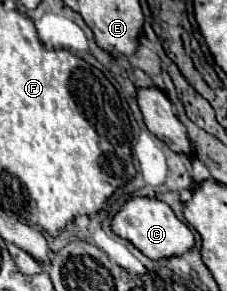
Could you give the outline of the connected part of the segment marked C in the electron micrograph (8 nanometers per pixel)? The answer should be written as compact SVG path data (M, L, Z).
M137 197L137 199L129 199L121 211L115 215L113 219L113 231L131 241L141 253L145 253L149 259L169 259L175 255L183 255L185 251L189 251L195 245L195 235L193 231L175 217L173 209L159 201L159 199L149 199L149 197Z

